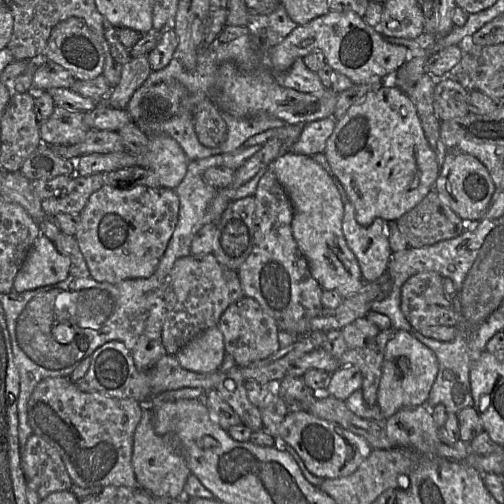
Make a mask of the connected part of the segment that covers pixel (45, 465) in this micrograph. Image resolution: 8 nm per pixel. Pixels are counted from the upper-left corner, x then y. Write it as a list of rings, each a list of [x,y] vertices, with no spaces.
[[[32,433],[25,446],[20,448],[21,468],[27,487],[33,489],[40,500],[58,491],[70,490],[73,483],[58,451],[40,436]]]

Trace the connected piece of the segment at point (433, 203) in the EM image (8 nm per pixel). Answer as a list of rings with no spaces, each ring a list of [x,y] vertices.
[[[432,190],[397,221],[409,247],[421,248],[461,235],[469,225]]]

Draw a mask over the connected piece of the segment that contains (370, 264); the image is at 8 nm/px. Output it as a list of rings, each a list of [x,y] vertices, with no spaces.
[[[349,200],[343,205],[343,235],[359,263],[364,282],[373,282],[387,272],[392,255],[386,231],[387,222],[376,218],[371,225],[361,226],[355,218],[352,202]]]

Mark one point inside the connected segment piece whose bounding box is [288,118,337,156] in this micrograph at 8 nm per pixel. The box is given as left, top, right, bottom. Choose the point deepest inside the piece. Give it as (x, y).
(313, 139)

